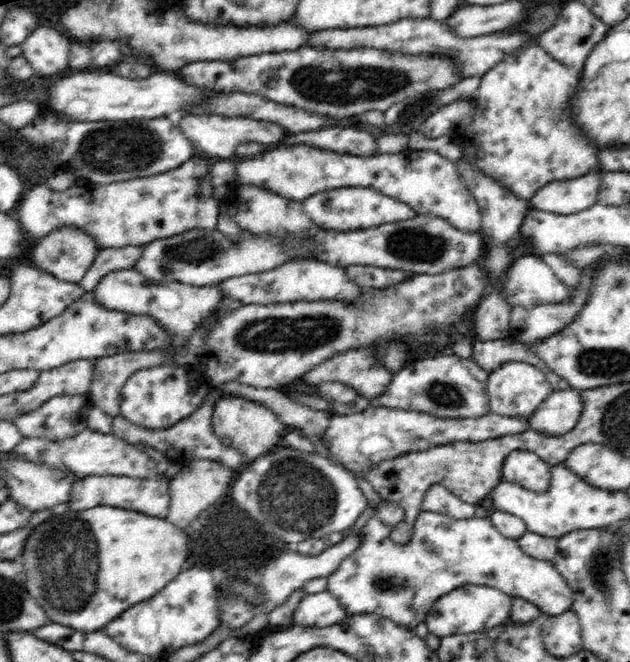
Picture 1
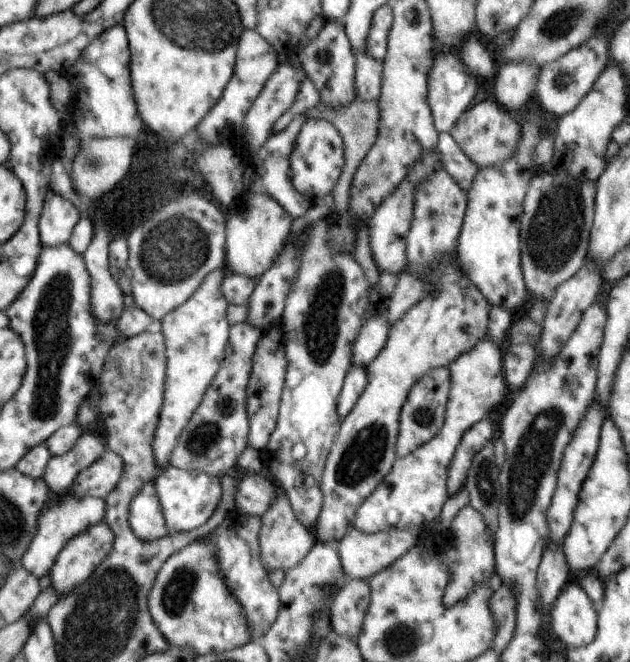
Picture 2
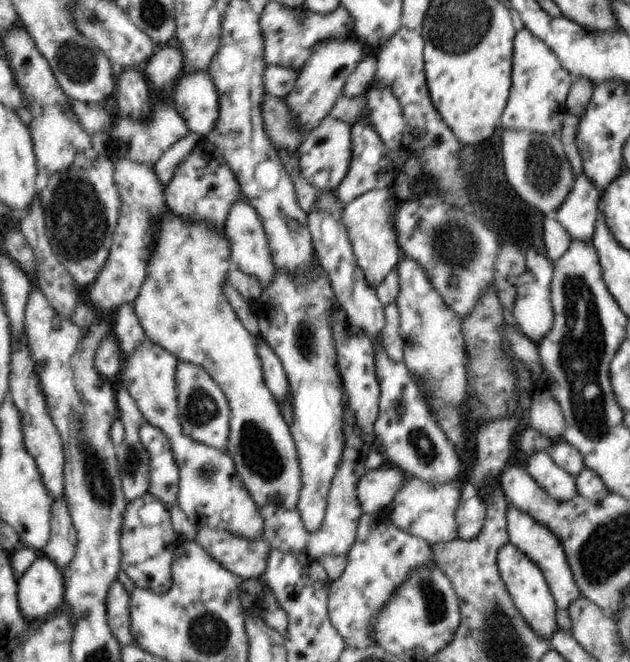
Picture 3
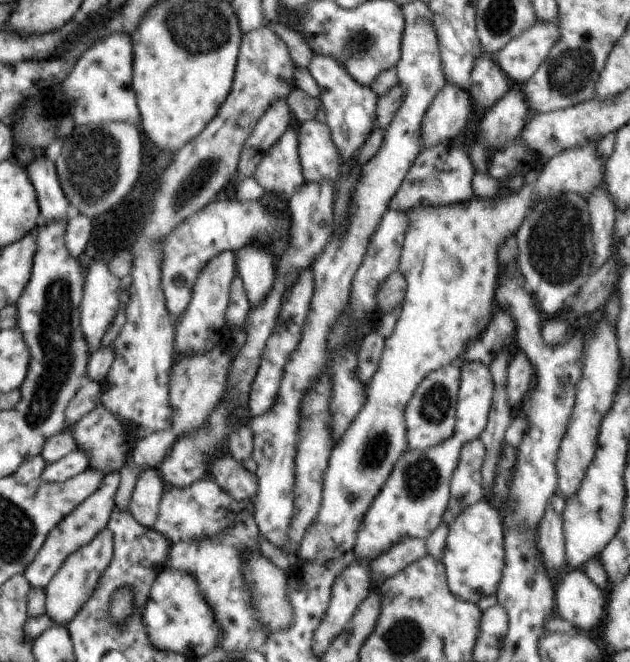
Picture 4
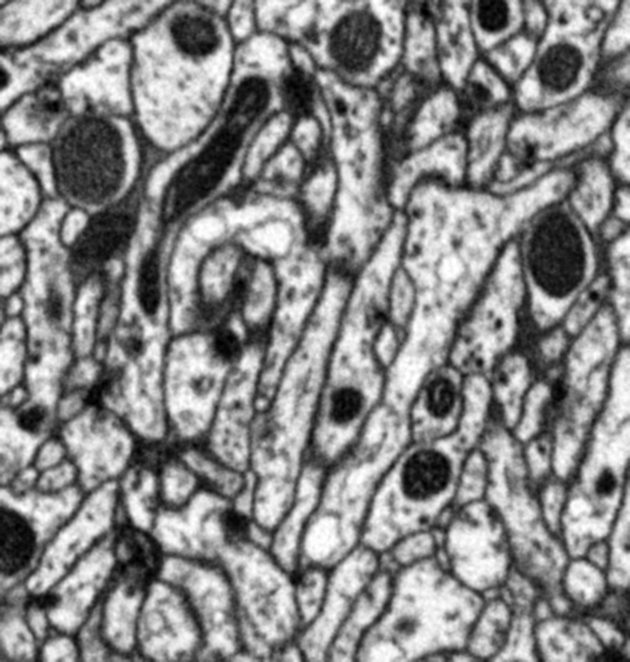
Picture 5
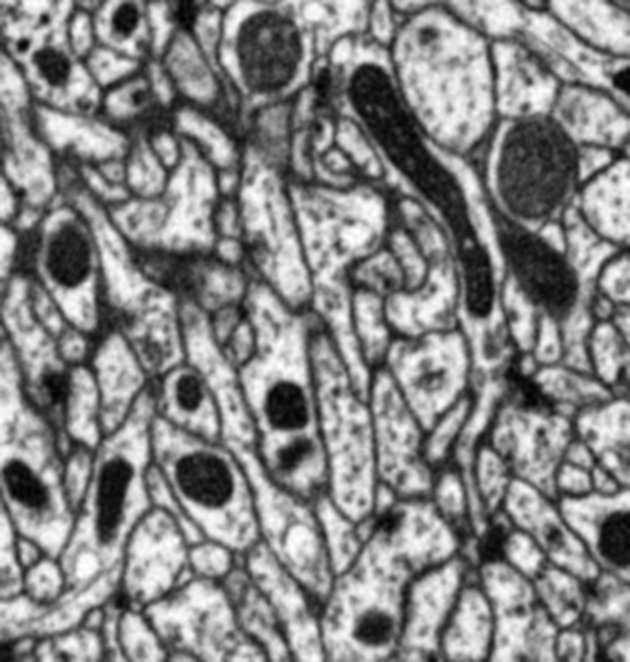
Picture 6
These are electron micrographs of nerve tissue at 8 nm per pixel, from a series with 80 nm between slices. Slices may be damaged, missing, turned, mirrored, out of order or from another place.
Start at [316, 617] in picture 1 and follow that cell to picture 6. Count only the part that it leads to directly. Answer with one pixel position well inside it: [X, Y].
[589, 160]

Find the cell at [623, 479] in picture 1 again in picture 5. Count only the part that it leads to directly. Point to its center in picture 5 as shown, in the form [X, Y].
[68, 606]

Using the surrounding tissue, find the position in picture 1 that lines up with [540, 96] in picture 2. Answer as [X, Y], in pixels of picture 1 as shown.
[13, 209]

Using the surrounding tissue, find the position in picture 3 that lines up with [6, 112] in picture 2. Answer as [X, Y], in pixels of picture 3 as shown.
[627, 120]

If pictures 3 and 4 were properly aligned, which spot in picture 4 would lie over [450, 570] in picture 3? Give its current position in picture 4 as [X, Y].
[159, 561]

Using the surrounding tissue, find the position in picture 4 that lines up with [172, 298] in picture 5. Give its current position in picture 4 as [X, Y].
[173, 300]

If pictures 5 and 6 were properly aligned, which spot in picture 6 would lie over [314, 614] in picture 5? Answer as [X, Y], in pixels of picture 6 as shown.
[312, 618]

